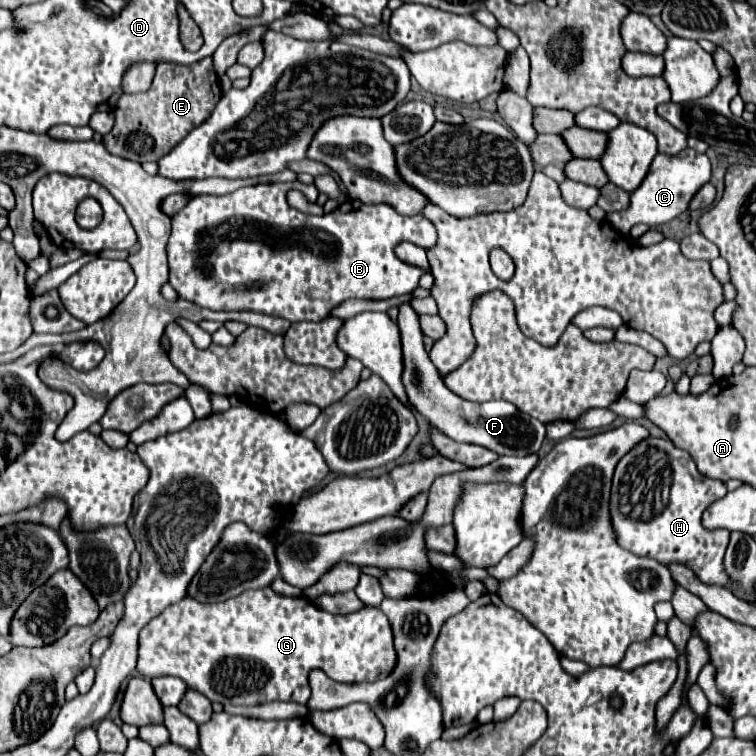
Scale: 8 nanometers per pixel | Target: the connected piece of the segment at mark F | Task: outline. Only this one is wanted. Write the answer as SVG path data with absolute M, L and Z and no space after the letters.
M409 303L399 307L399 319L397 319L399 331L401 331L401 343L403 343L403 385L407 391L409 401L413 407L439 431L443 431L447 437L459 441L459 443L475 443L481 447L487 447L495 451L497 455L533 455L539 453L541 443L545 439L545 425L527 413L521 413L513 403L507 401L487 401L487 403L471 403L455 393L451 393L443 379L439 377L439 371L431 363L421 335L419 315L413 311Z

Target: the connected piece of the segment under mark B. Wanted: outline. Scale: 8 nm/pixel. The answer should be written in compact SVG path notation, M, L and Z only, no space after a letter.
M301 181L293 183L261 183L237 189L235 193L213 197L197 195L187 207L173 215L173 231L167 245L169 283L181 299L193 301L213 311L255 311L293 321L321 321L347 299L389 299L413 293L419 279L427 273L421 267L407 265L395 255L395 247L403 241L415 243L429 251L437 243L437 229L423 215L405 217L385 203L369 205L359 199L341 203L333 213L311 217L287 203L287 193L299 189L309 201L315 201L317 187Z

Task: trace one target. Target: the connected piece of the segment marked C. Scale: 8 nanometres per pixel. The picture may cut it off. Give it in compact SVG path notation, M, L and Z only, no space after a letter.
M683 149L677 155L657 155L651 163L651 169L641 183L639 189L631 193L631 205L627 211L621 213L607 213L607 221L623 235L629 235L631 225L645 223L645 225L663 225L677 215L689 209L693 195L711 179L711 161L705 153L695 153L691 149Z

